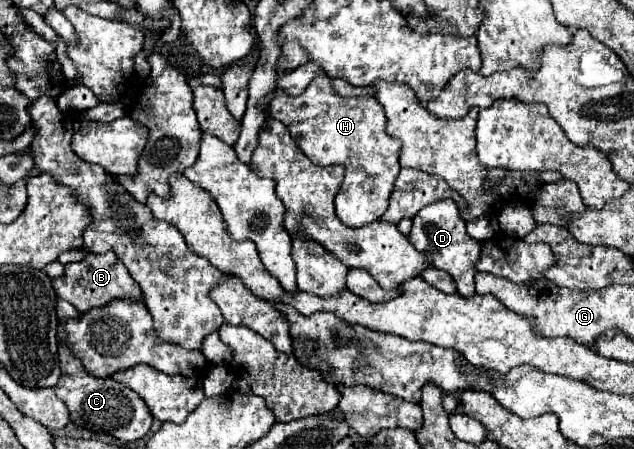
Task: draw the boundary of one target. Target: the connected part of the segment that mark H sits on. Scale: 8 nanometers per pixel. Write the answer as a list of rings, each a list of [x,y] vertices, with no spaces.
[[[318,76],[314,78],[314,82],[306,88],[304,94],[292,98],[288,94],[284,94],[282,90],[274,90],[274,100],[270,102],[268,108],[270,116],[274,120],[280,120],[290,136],[294,138],[294,142],[298,144],[298,148],[314,162],[320,166],[332,166],[332,164],[342,164],[346,168],[346,176],[342,182],[340,192],[336,194],[336,214],[342,220],[342,224],[346,226],[366,226],[374,220],[378,220],[384,210],[388,208],[388,198],[392,194],[392,186],[394,180],[400,172],[400,148],[402,142],[394,140],[386,134],[386,116],[384,116],[384,108],[376,98],[342,98],[334,92],[332,88],[332,80],[326,76]]]

